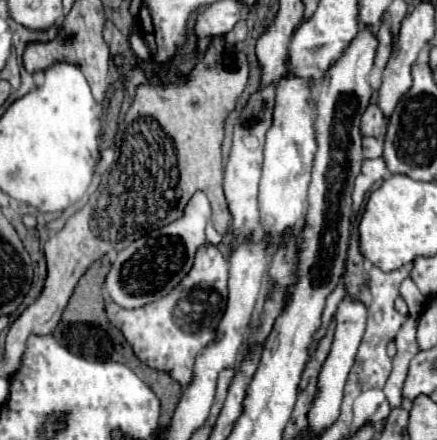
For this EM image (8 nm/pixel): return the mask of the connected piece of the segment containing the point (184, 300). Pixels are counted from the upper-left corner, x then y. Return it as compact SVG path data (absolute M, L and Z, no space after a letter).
M204 244L196 252L194 268L188 276L166 296L166 300L158 300L158 304L148 304L146 308L124 310L118 304L106 304L108 320L122 330L128 344L134 348L134 354L150 368L168 372L182 388L192 382L194 362L198 354L216 340L218 324L226 312L228 300L228 260L222 252L212 246Z

